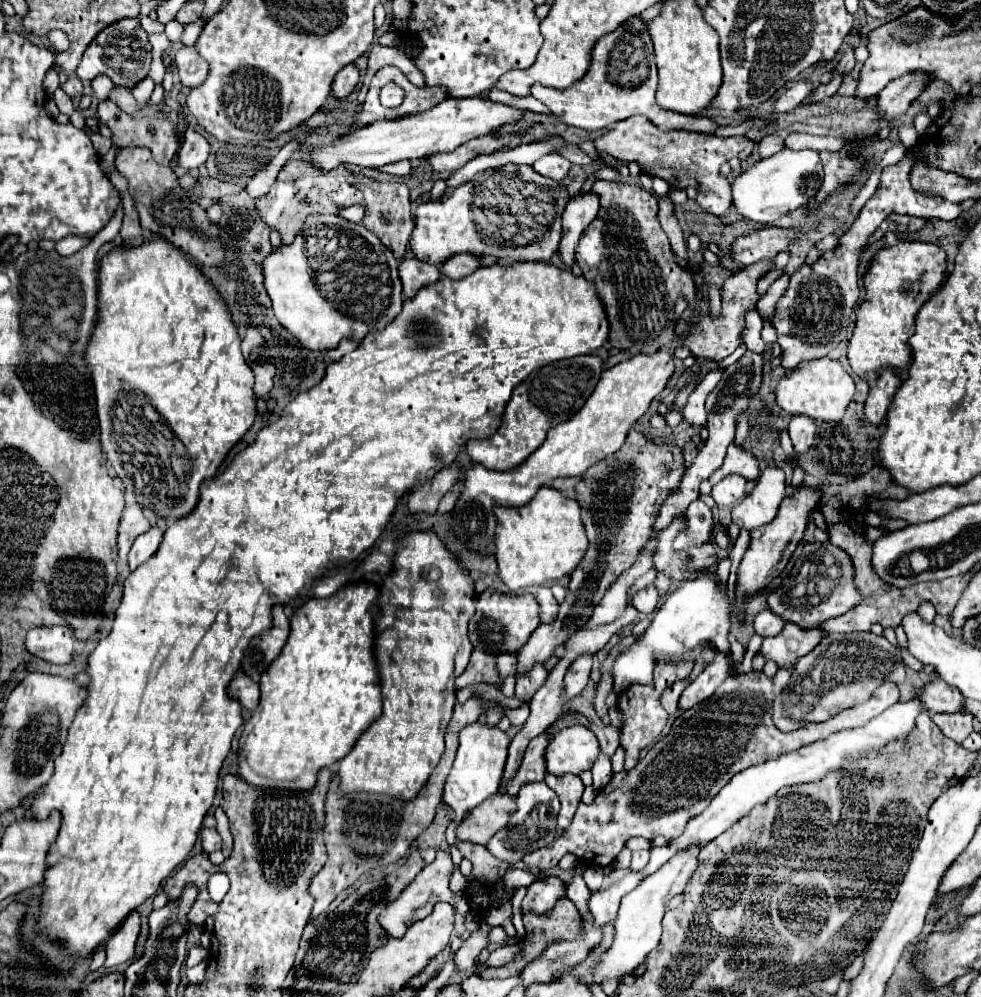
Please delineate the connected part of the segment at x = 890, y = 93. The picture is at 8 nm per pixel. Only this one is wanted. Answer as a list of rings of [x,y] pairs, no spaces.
[[[922,70],[904,74],[904,76],[892,80],[878,96],[880,114],[886,118],[894,118],[894,116],[904,114],[930,82],[932,82],[932,76]]]

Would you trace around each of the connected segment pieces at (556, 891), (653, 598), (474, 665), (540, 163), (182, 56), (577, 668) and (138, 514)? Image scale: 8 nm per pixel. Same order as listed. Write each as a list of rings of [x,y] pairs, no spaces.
[[[550,876],[542,882],[534,882],[522,902],[522,910],[532,910],[536,914],[544,914],[554,908],[554,904],[566,896],[566,886],[556,878]]]
[[[648,584],[648,588],[642,588],[636,596],[634,596],[634,608],[640,614],[652,614],[658,608],[658,588],[656,584]]]
[[[474,650],[466,672],[456,678],[456,690],[472,686],[472,684],[480,684],[480,682],[500,684],[500,674],[498,674],[494,656],[488,656],[482,650]]]
[[[546,154],[546,156],[542,156],[540,160],[536,160],[536,162],[532,164],[532,168],[534,168],[538,174],[542,174],[542,176],[546,176],[546,178],[552,178],[552,180],[556,180],[556,182],[560,182],[560,180],[568,174],[570,166],[572,166],[570,160],[562,158],[560,154]]]
[[[182,46],[174,54],[174,64],[176,64],[182,86],[196,88],[196,86],[204,84],[204,80],[208,76],[208,62],[198,54],[198,50],[194,46]]]
[[[582,656],[574,660],[574,664],[568,668],[564,676],[566,696],[578,696],[584,690],[584,686],[590,680],[590,668],[592,668],[592,656]]]
[[[128,502],[122,518],[120,518],[120,532],[118,532],[118,556],[126,558],[128,550],[132,548],[134,540],[144,534],[146,530],[150,530],[150,520],[144,516],[142,508],[136,502]]]

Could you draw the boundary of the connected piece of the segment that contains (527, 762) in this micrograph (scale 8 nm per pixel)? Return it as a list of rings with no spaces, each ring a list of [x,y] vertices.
[[[540,734],[538,738],[534,738],[524,756],[522,756],[522,764],[520,768],[516,770],[516,776],[506,784],[506,792],[510,796],[516,796],[520,786],[522,784],[528,784],[528,782],[538,782],[538,780],[544,780],[546,776],[546,770],[544,770],[544,748],[546,748],[546,742],[548,742],[548,734]]]

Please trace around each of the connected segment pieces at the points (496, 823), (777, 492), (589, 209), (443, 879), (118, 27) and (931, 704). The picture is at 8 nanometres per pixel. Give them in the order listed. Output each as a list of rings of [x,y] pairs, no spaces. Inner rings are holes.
[[[498,792],[490,796],[478,810],[472,810],[458,826],[456,826],[456,838],[462,842],[474,842],[474,844],[486,844],[492,834],[502,830],[506,826],[506,820],[514,812],[514,798],[510,798],[506,792]]]
[[[768,466],[762,470],[756,486],[742,498],[738,506],[732,510],[732,520],[752,530],[754,526],[762,526],[774,520],[780,502],[786,496],[786,482],[784,472],[778,466]]]
[[[578,194],[574,196],[562,216],[562,240],[560,240],[560,248],[558,254],[562,258],[562,262],[566,266],[574,264],[574,250],[578,246],[578,240],[582,236],[582,232],[590,226],[590,222],[596,218],[598,214],[598,198],[594,198],[594,194]]]
[[[438,850],[436,860],[434,860],[432,864],[424,866],[422,872],[400,892],[400,896],[398,896],[394,902],[390,902],[390,904],[380,912],[380,918],[378,918],[380,926],[382,926],[384,930],[388,930],[394,938],[402,938],[402,934],[404,934],[406,928],[408,928],[408,924],[414,924],[414,922],[418,922],[418,920],[424,920],[424,918],[432,912],[434,904],[440,902],[440,900],[450,902],[452,906],[456,906],[456,910],[458,910],[460,914],[466,914],[466,912],[470,910],[468,900],[466,900],[464,896],[454,896],[454,894],[450,892],[450,888],[448,888],[452,870],[454,870],[454,864],[452,864],[450,854],[444,852],[444,850]]]
[[[124,18],[122,22],[108,26],[106,30],[102,30],[102,34],[98,34],[98,38],[94,38],[94,42],[86,48],[86,54],[82,56],[82,62],[76,68],[76,76],[88,82],[92,82],[96,76],[108,76],[116,86],[134,88],[148,76],[150,62],[152,46],[148,42],[146,32],[140,28],[138,20]]]
[[[942,678],[924,684],[918,690],[916,698],[930,712],[960,712],[964,700],[962,694],[958,694],[958,690],[954,690],[950,684],[942,682]]]

